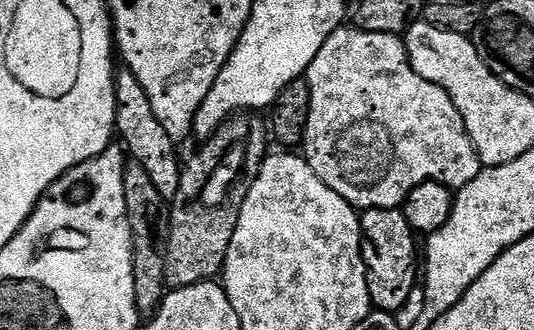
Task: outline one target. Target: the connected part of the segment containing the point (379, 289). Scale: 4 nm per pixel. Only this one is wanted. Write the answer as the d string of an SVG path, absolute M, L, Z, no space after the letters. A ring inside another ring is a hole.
M403 208L365 209L360 213L360 250L368 272L368 290L373 306L379 312L400 312L418 285L417 234L410 227Z

